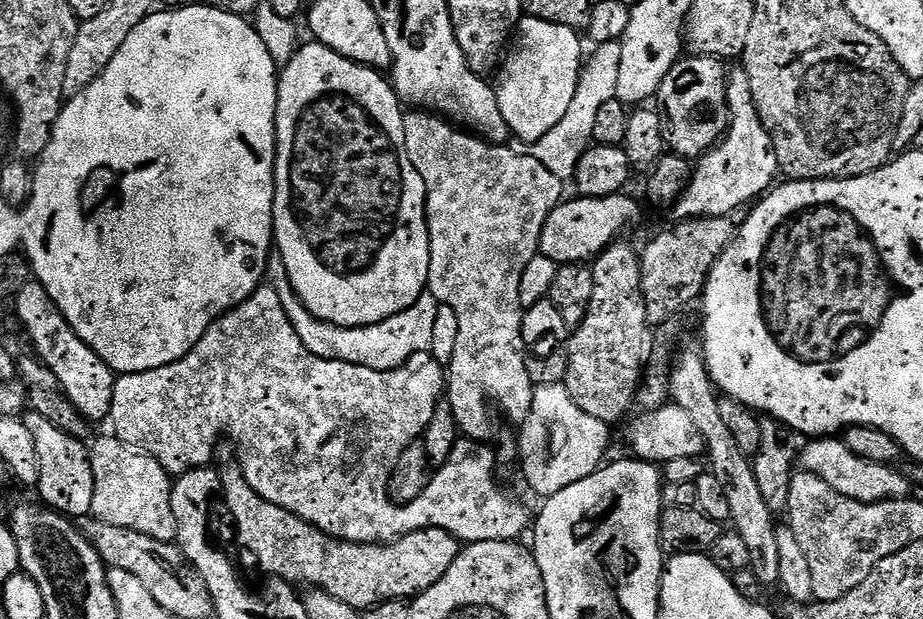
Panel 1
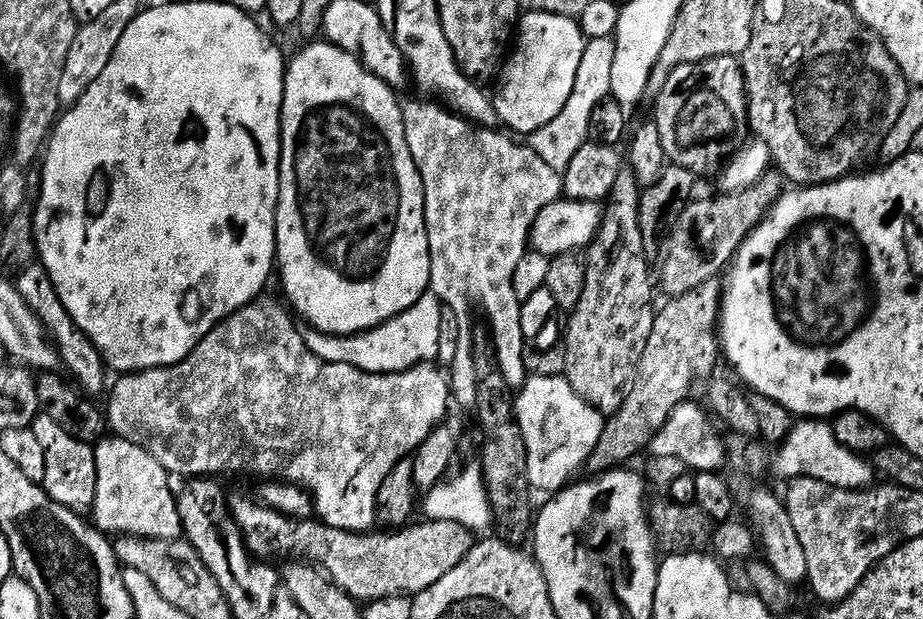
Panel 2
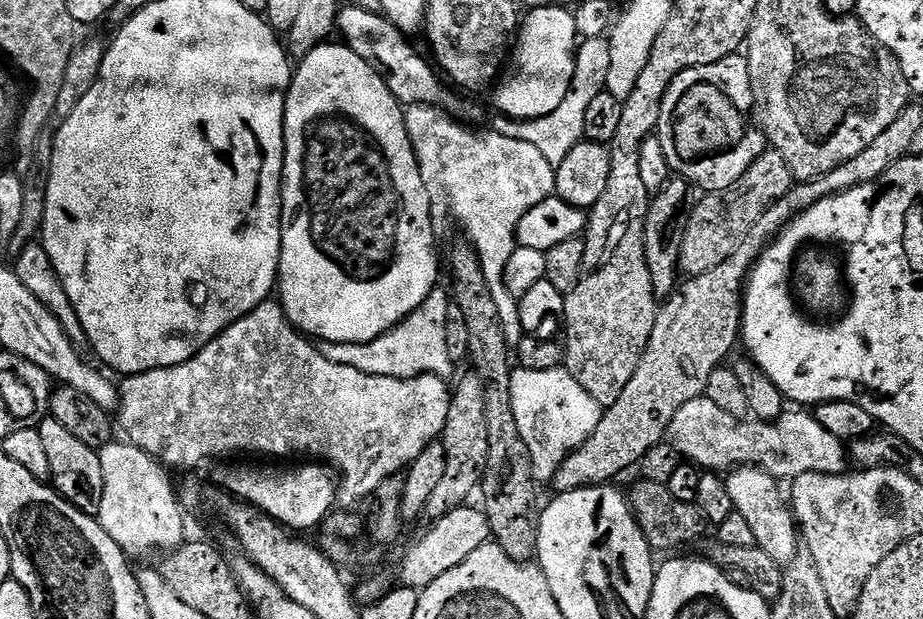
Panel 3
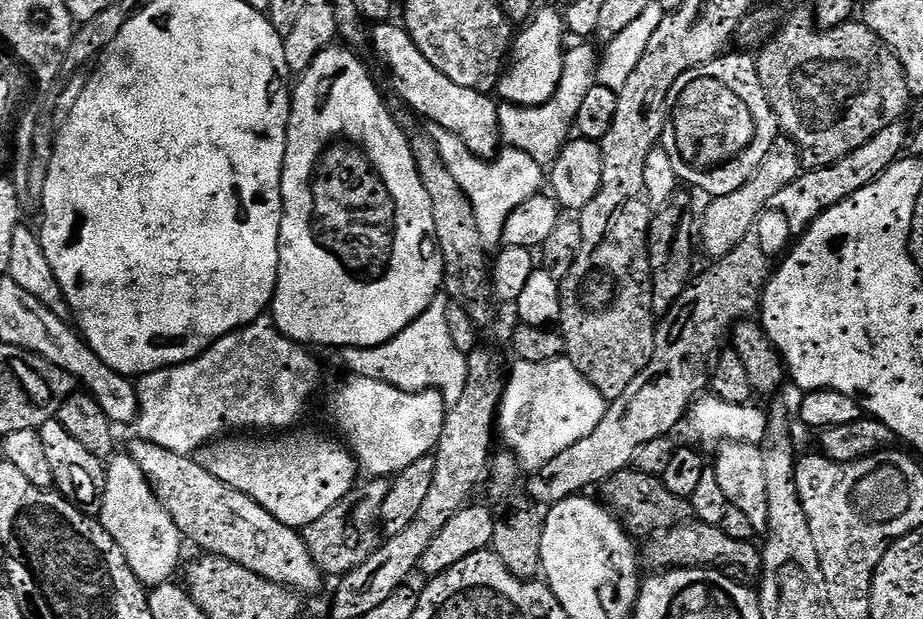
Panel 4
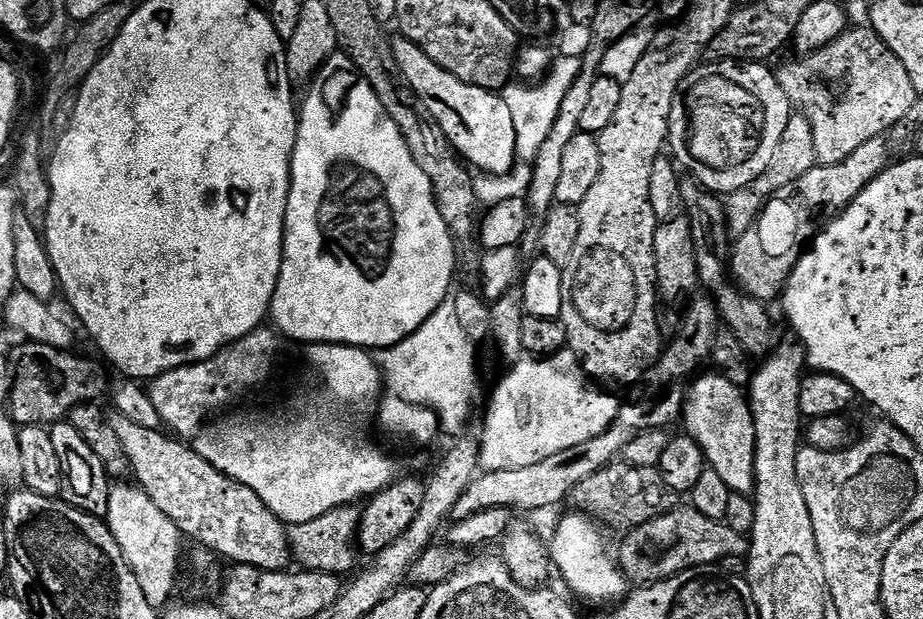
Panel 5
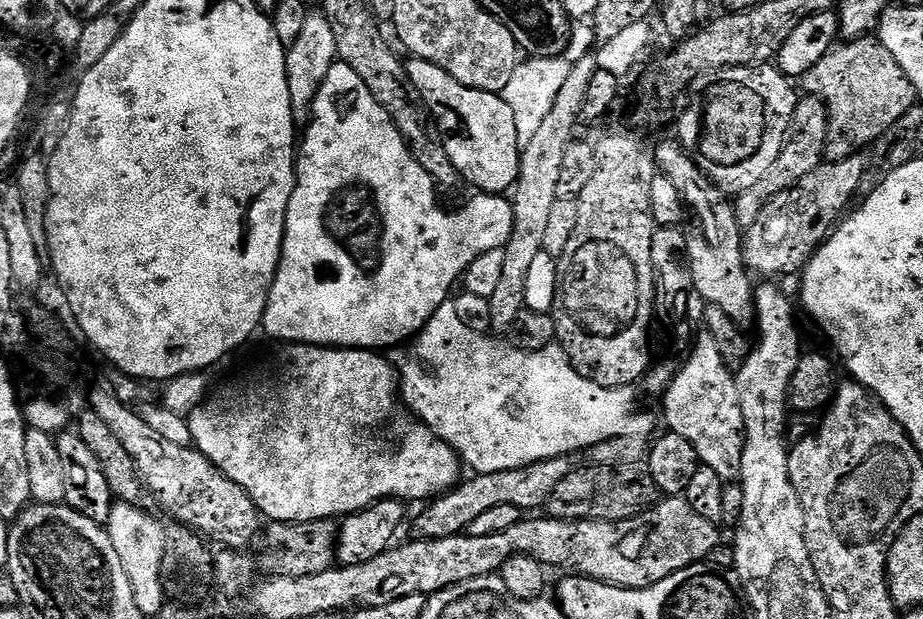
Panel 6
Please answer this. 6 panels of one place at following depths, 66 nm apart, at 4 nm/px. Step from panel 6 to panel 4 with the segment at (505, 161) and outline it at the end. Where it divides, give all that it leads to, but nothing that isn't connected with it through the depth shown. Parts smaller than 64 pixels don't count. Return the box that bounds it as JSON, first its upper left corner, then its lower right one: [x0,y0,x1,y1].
[370,22,501,158]

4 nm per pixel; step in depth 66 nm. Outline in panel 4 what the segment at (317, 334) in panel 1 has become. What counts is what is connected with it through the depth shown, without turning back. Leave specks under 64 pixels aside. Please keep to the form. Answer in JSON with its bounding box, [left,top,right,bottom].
[343,295,468,405]

